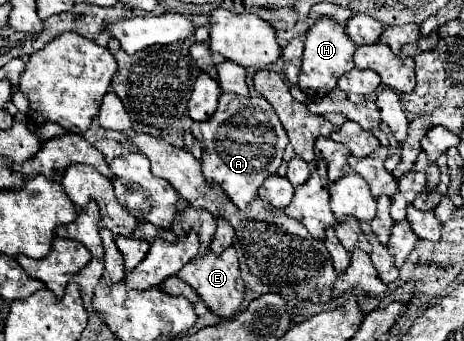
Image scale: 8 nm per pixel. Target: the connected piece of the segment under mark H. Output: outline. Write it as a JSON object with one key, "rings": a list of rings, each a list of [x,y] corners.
{"rings":[[[319,19],[315,21],[315,25],[307,31],[307,39],[305,39],[305,51],[303,51],[303,65],[301,65],[301,73],[299,73],[299,89],[311,99],[311,101],[319,101],[323,99],[331,89],[335,89],[337,79],[345,73],[349,73],[355,65],[351,61],[355,51],[353,41],[347,37],[345,29],[341,25],[337,25],[331,19]]]}

